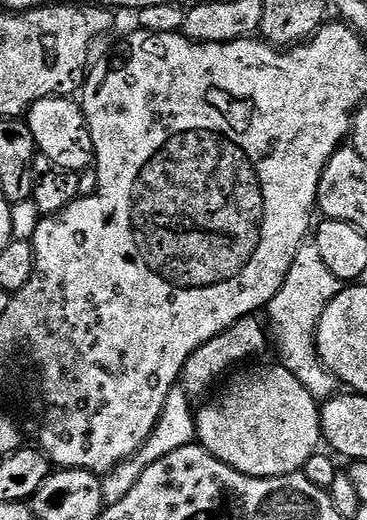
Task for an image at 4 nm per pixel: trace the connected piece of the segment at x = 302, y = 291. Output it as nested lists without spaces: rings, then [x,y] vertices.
[[[309,237],[298,249],[286,281],[266,308],[266,323],[274,340],[274,351],[276,347],[280,354],[279,362],[287,371],[294,373],[302,385],[306,385],[317,401],[329,400],[338,391],[338,380],[335,376],[328,379],[331,372],[324,367],[316,351],[316,327],[323,311],[334,301],[341,287],[342,280],[326,269],[326,261],[322,261],[322,253],[318,253],[315,238]]]

